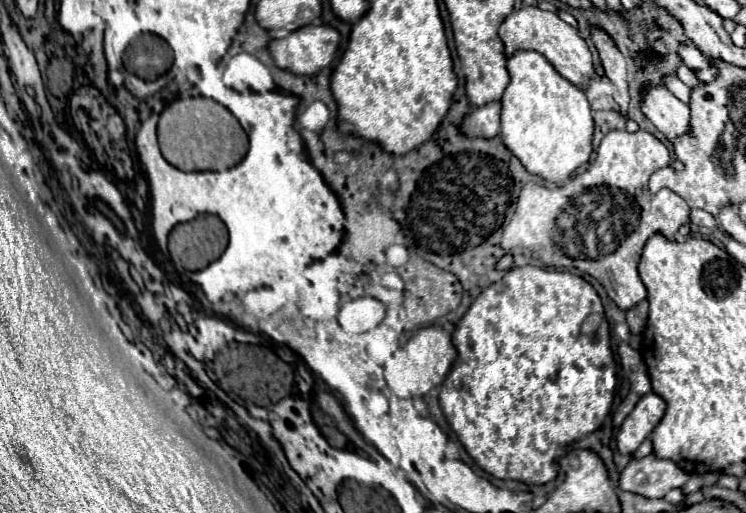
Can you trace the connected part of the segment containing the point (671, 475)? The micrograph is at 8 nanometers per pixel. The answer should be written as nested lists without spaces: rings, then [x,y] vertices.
[[[649,455],[645,459],[633,459],[627,469],[621,471],[619,487],[643,497],[663,497],[671,489],[683,487],[687,479],[689,473],[685,473],[677,463]]]

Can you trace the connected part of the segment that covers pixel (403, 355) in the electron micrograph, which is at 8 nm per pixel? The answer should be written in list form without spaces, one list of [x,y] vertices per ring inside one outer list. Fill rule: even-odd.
[[[439,325],[423,327],[407,341],[405,347],[401,347],[393,355],[391,365],[385,371],[385,381],[397,397],[405,397],[405,399],[421,397],[421,395],[429,393],[433,387],[441,385],[445,381],[445,377],[449,375],[455,359],[457,359],[457,349],[453,345],[451,333],[447,333]]]

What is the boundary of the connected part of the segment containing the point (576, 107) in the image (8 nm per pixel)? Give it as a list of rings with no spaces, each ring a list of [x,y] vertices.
[[[521,51],[507,59],[511,83],[503,93],[501,139],[523,167],[545,181],[565,181],[593,153],[593,113],[583,89],[553,71],[537,51]]]

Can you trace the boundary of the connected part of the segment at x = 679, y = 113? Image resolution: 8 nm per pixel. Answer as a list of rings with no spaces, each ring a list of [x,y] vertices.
[[[665,87],[643,93],[643,113],[673,143],[681,135],[691,135],[691,111]]]

